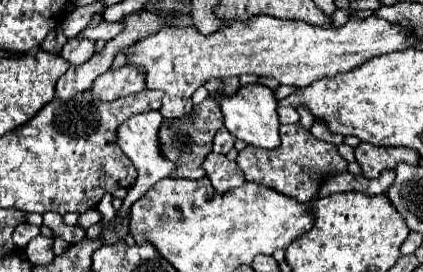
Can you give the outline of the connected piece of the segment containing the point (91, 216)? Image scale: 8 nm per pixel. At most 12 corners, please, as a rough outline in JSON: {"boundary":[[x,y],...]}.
{"boundary":[[87,210],[79,216],[78,226],[86,231],[102,220],[98,210]]}

